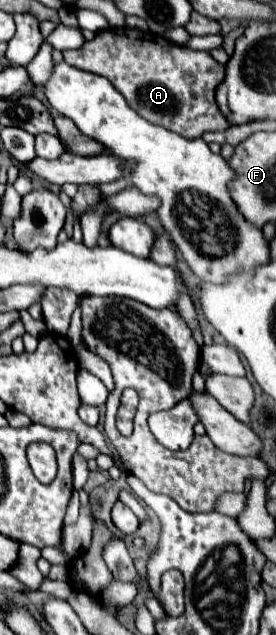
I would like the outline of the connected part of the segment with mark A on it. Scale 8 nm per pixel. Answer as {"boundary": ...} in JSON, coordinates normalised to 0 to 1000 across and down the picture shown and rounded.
{"boundary":[[[442,43],[362,49],[290,77],[232,80],[232,96],[384,121],[507,184],[659,216],[710,219],[754,206],[833,200],[775,156],[790,134],[819,121],[819,106],[768,93],[754,80],[703,80],[536,49]]]}

